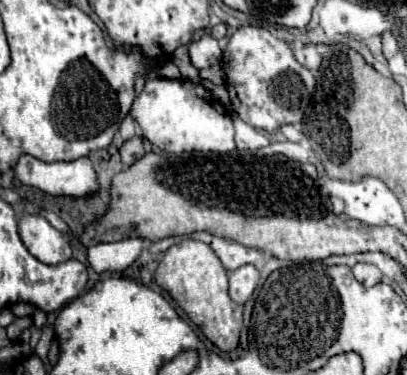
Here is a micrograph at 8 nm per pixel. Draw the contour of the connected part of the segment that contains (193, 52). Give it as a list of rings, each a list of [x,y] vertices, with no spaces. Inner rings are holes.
[[[205,34],[199,42],[191,42],[189,44],[189,56],[195,68],[207,68],[213,66],[213,62],[217,64],[221,58],[221,48],[217,44],[215,38],[211,38],[209,34]],[[215,58],[215,60],[213,60]]]

